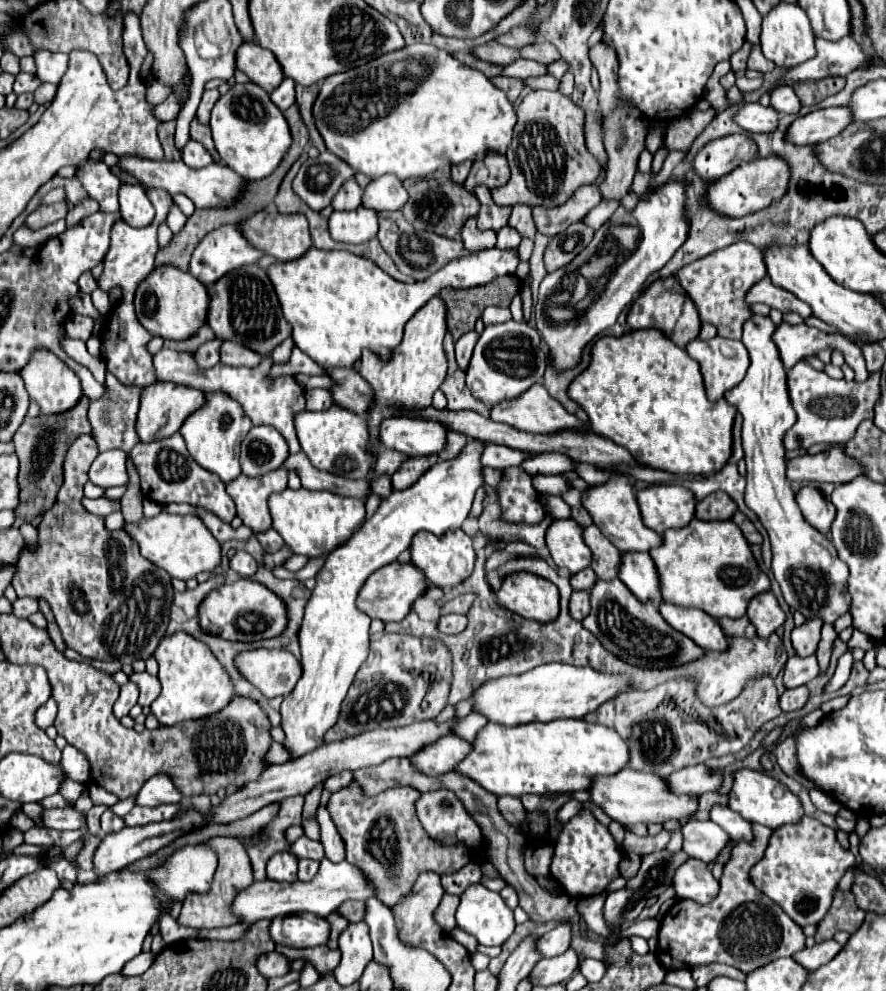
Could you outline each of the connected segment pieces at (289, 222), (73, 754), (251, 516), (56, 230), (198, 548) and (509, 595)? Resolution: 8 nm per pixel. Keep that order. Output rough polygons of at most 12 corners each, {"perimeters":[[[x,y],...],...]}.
{"perimeters":[[[266,209],[238,223],[258,251],[292,261],[310,247],[302,213]],[[64,747],[60,765],[68,779],[90,779],[88,759],[78,749]],[[280,467],[226,485],[242,523],[254,533],[272,527],[268,497],[288,487]],[[64,219],[44,229],[22,225],[14,233],[20,247],[38,247],[64,233]],[[194,515],[124,525],[176,579],[214,573],[220,543]],[[514,573],[498,603],[538,623],[554,621],[560,595],[548,579]]]}

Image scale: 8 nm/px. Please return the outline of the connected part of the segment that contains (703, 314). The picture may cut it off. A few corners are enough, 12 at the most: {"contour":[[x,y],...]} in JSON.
{"contour":[[736,241],[676,273],[700,319],[740,339],[744,295],[766,275]]}

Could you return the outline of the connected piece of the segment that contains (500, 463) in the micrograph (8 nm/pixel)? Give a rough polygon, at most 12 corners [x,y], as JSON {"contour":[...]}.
{"contour":[[486,443],[482,465],[494,469],[520,465],[524,451]]}

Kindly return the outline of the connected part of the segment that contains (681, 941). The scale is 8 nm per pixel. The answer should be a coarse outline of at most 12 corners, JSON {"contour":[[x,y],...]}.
{"contour":[[772,835],[736,843],[714,901],[664,915],[668,969],[750,973],[806,935],[750,879]]}

